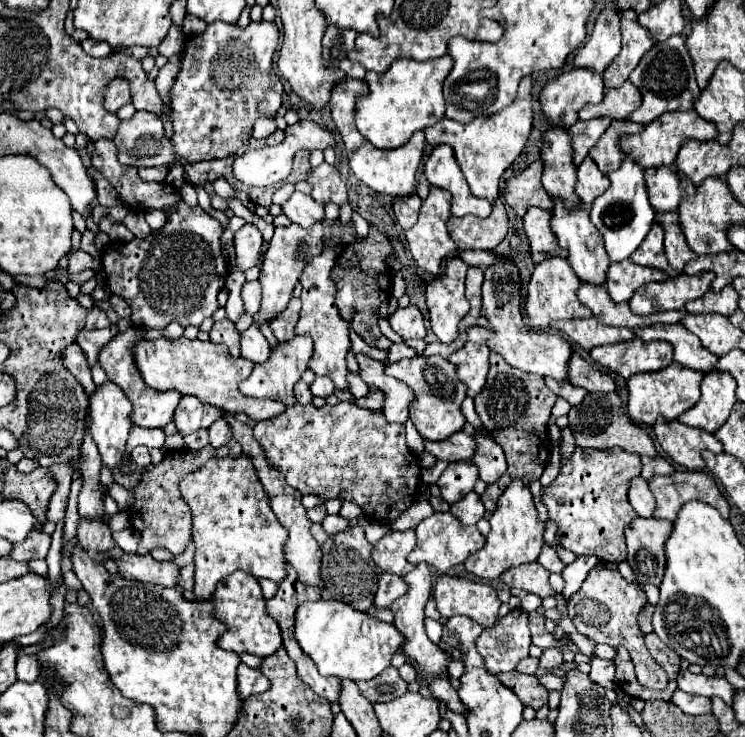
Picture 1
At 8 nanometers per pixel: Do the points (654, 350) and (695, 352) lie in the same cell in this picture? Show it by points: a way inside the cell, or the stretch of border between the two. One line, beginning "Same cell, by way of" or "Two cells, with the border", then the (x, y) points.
Two cells, with the border (635, 337), (641, 338), (644, 342), (656, 340), (669, 342), (674, 349), (674, 360)

